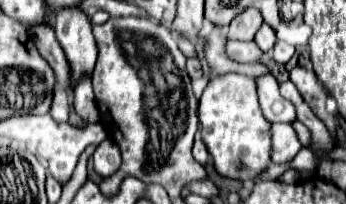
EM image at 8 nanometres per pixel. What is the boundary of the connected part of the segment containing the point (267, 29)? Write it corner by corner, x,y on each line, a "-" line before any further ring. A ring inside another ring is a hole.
262,23
262,27
260,27
260,31
256,33
254,41
256,41
256,43
260,45
260,49
266,53
266,51
270,51
270,49
274,47
274,43
276,43
276,33
274,33
274,29
272,29
270,25

